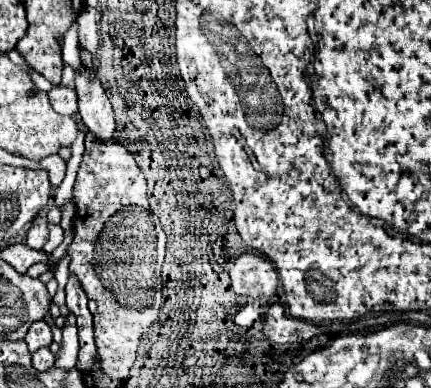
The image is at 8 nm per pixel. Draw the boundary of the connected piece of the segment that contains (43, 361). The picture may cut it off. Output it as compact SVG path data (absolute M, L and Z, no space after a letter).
M38 349L32 355L32 367L36 371L48 371L54 365L54 355L50 353L50 349Z

